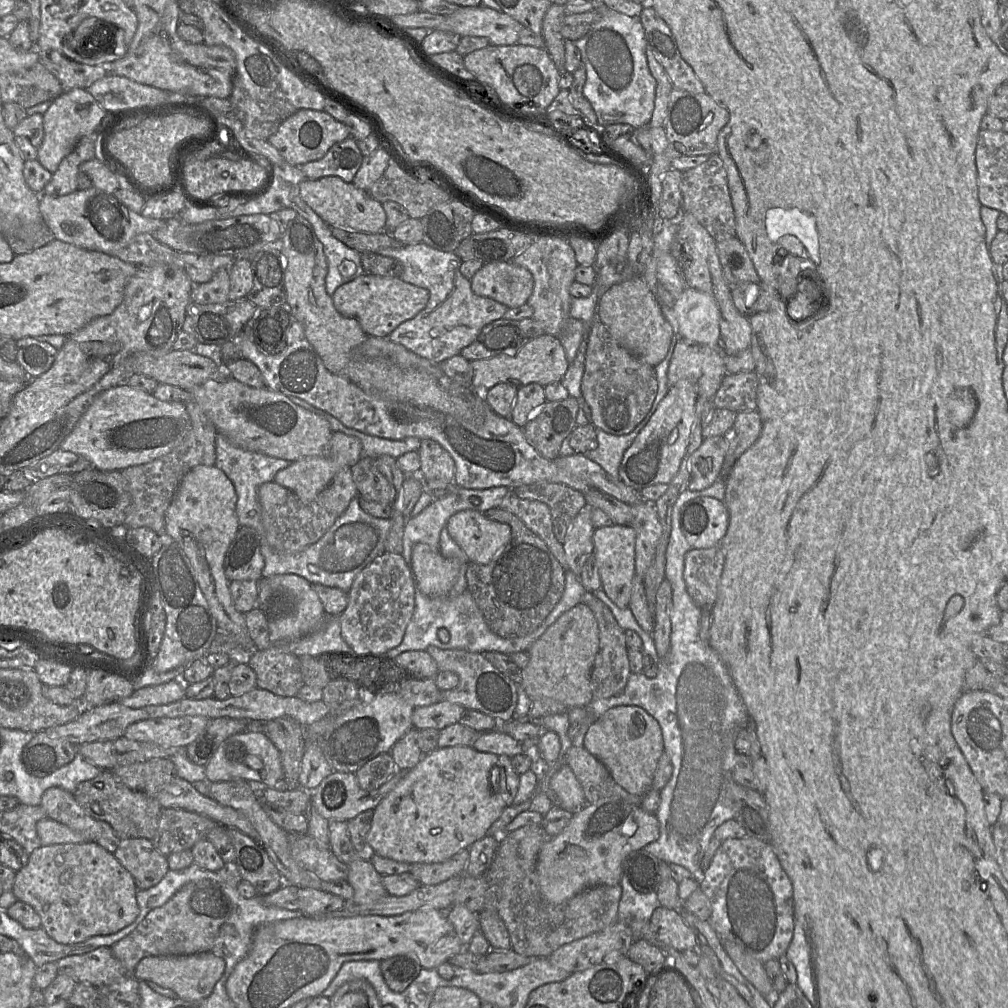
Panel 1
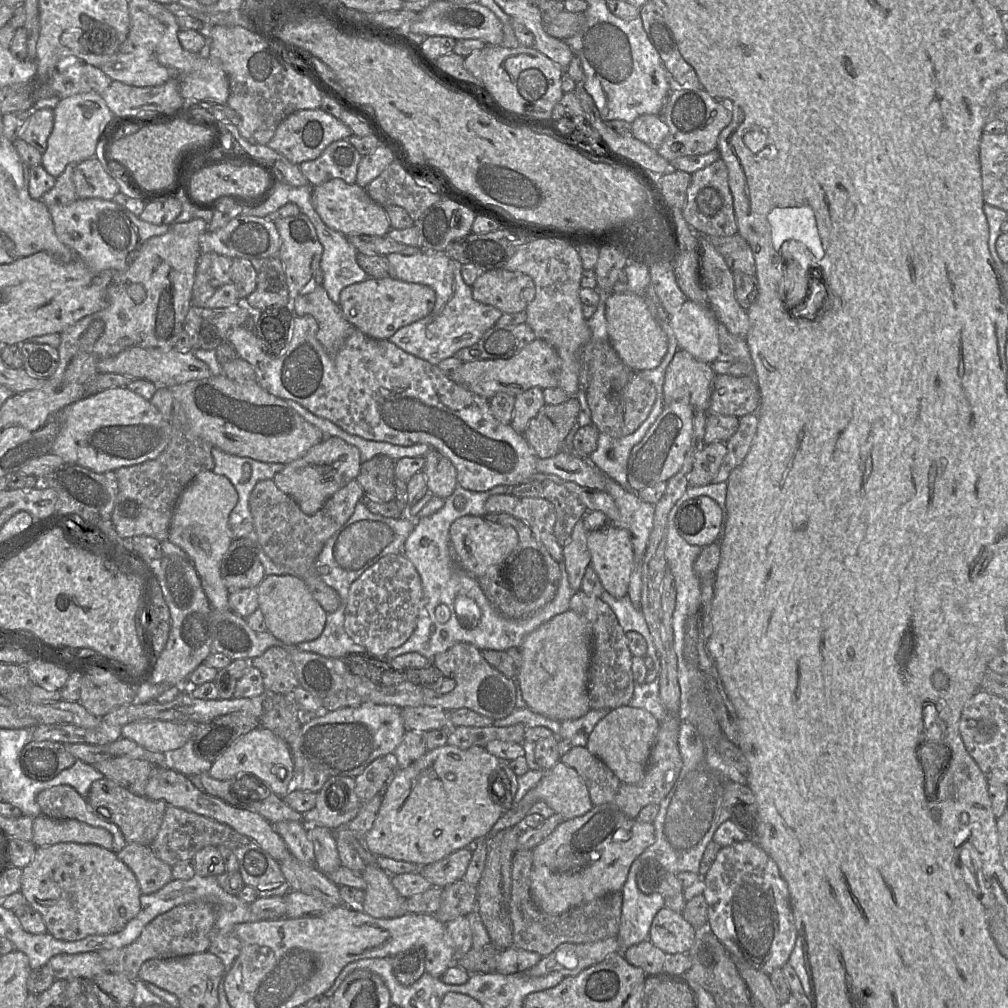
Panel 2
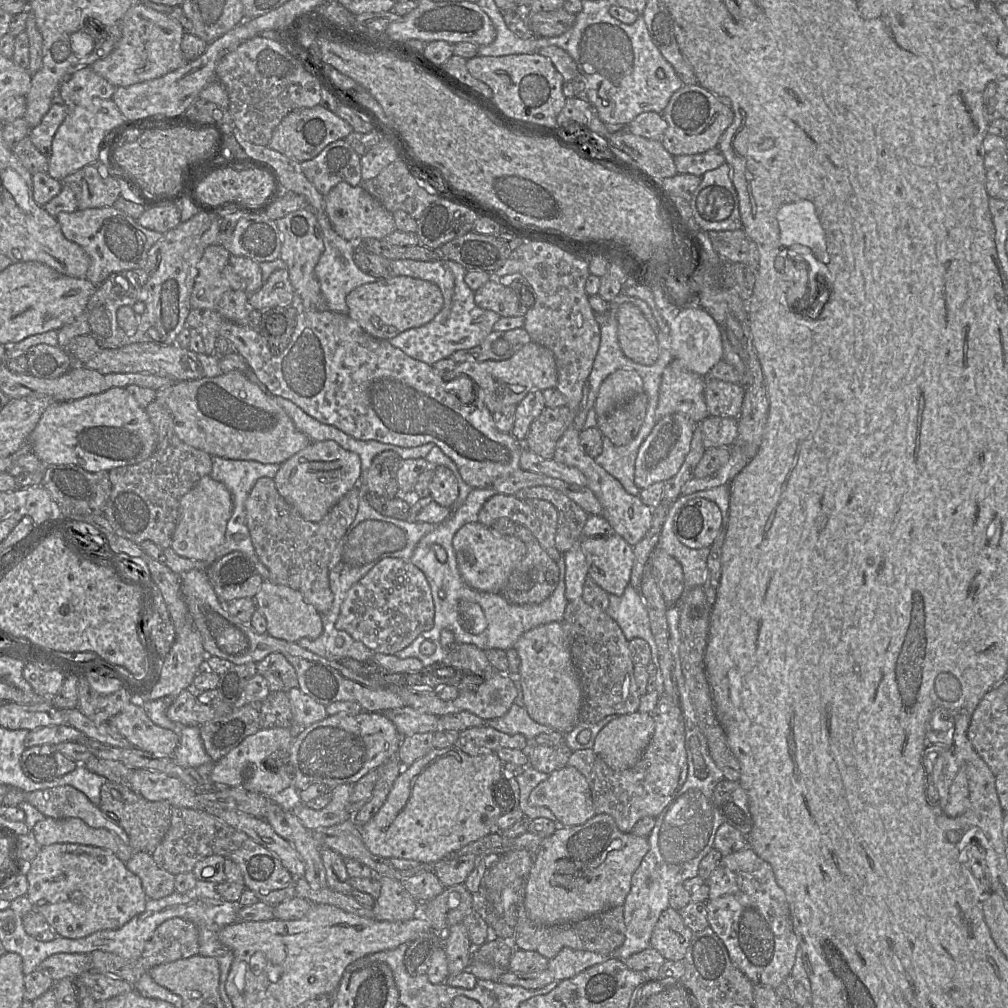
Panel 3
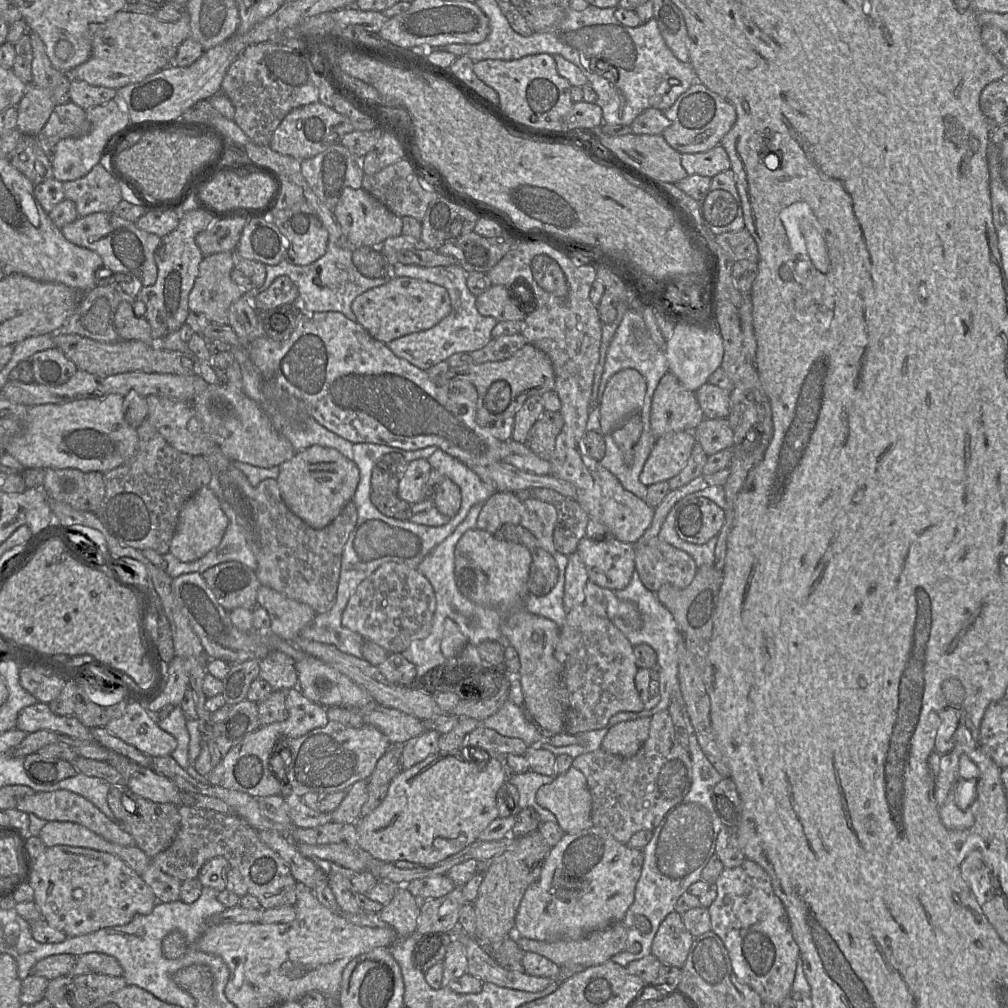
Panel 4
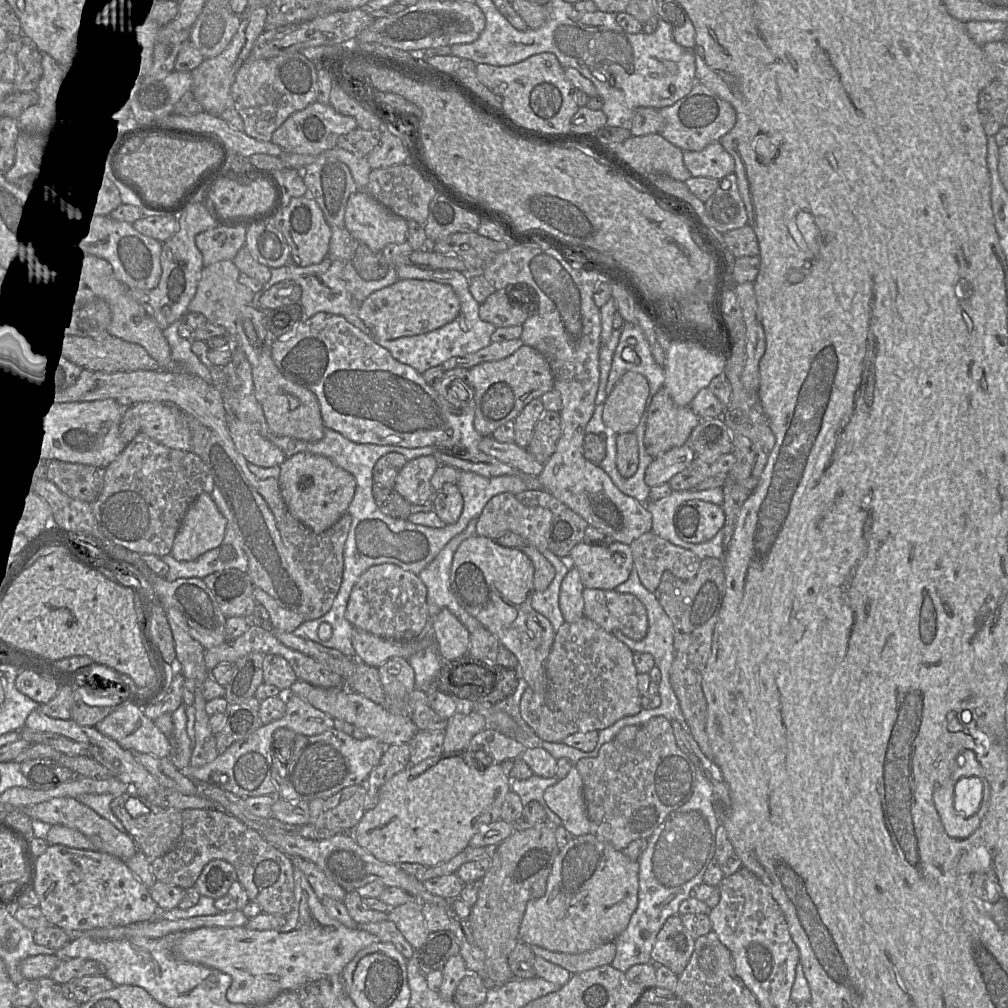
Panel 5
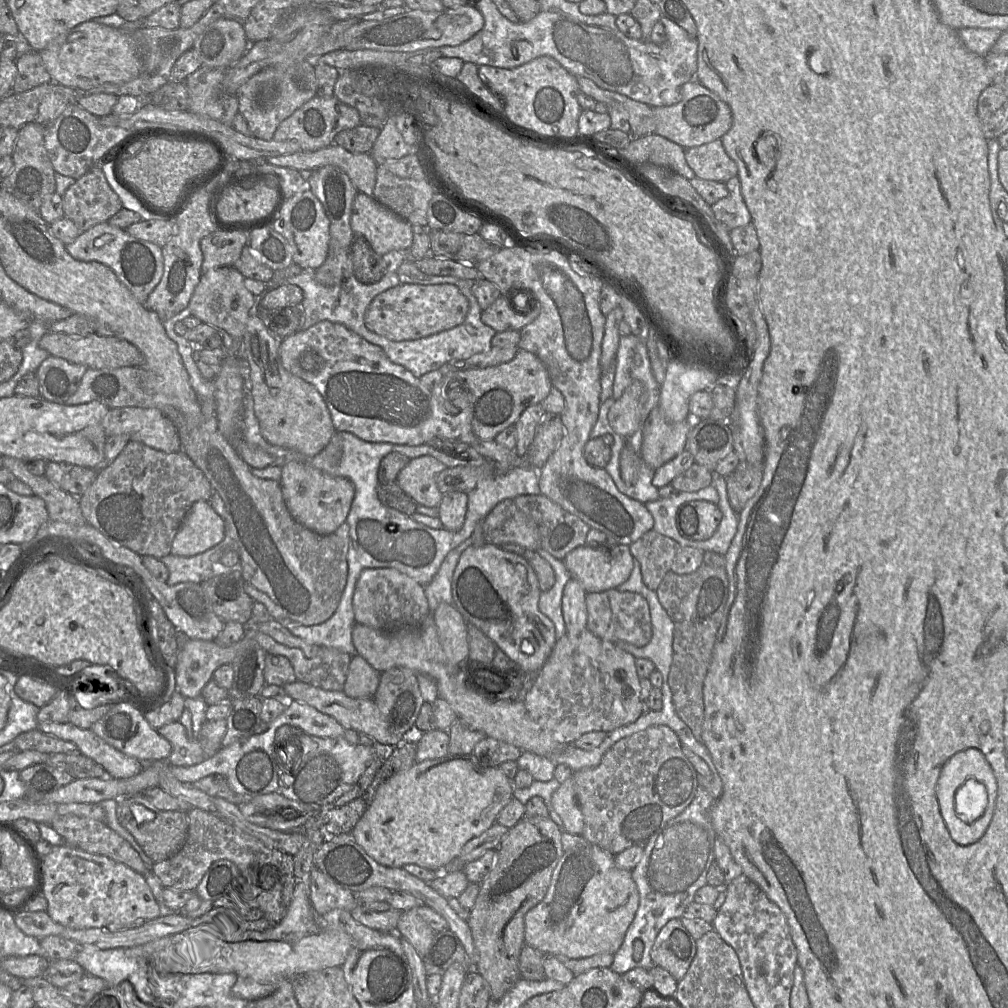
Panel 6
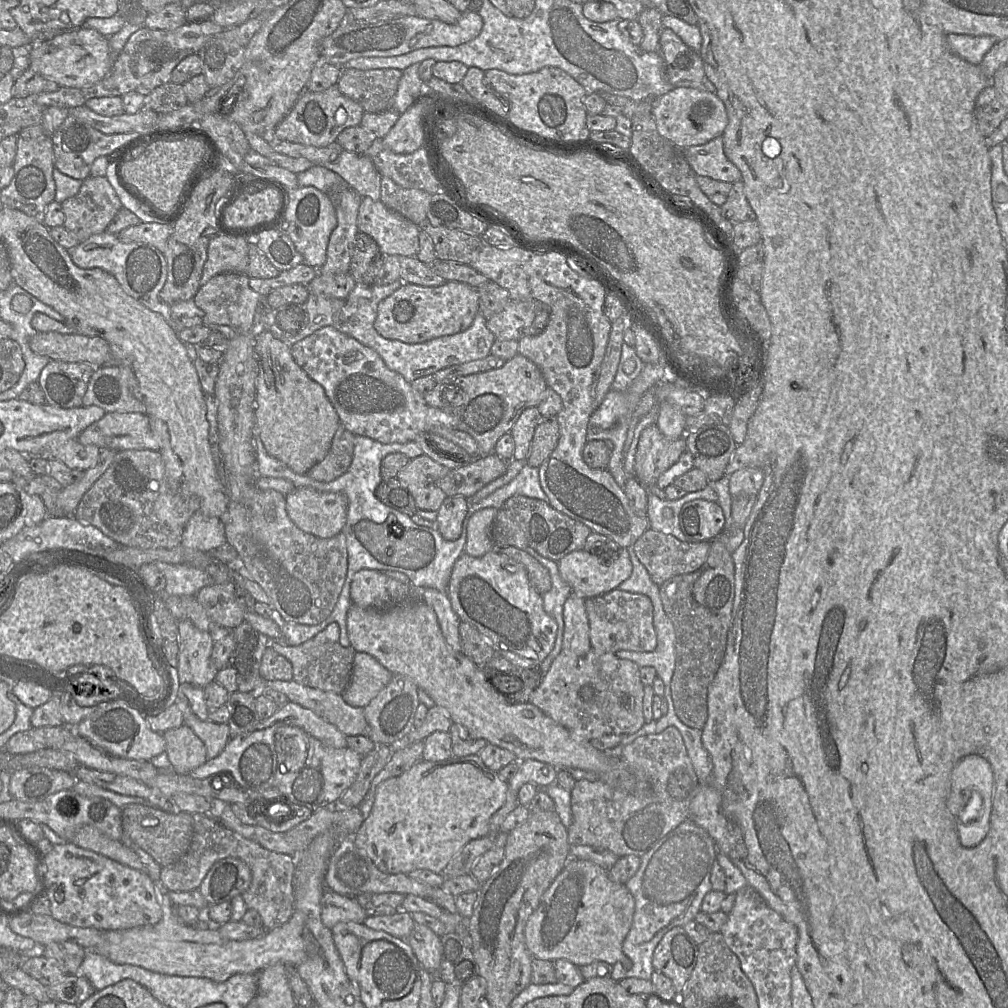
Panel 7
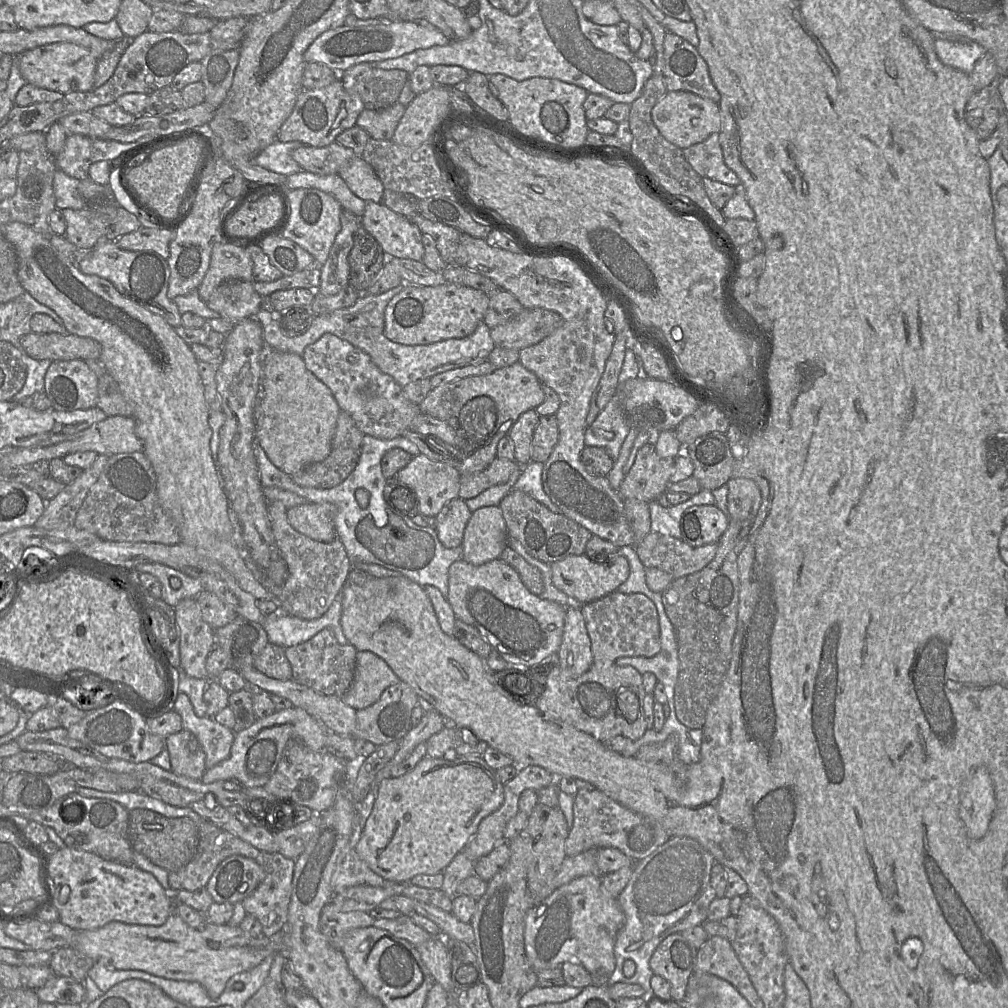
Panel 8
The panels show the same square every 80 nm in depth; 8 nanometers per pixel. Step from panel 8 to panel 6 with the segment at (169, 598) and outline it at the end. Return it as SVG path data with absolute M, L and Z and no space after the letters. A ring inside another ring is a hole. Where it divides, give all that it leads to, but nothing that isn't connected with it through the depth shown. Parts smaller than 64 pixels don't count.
M224 524L224 539L213 548L192 557L182 557L169 554L159 560L165 564L169 571L169 577L166 581L169 586L174 586L183 582L201 584L206 580L224 574L242 575L239 549L234 539L230 536L227 524Z

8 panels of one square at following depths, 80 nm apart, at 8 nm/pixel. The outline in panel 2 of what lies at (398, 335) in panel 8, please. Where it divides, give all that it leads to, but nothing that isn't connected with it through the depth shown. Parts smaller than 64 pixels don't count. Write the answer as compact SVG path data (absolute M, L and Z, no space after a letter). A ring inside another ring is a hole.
M369 278L345 287L340 293L339 306L345 319L365 335L374 339L388 340L400 328L414 323L434 309L435 291L424 284L397 279Z

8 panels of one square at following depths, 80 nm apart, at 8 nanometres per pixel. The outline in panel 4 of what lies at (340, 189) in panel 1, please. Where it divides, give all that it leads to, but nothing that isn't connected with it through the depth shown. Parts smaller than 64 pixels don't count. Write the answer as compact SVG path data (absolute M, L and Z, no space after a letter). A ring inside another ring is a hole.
M345 188L333 210L333 214L352 247L380 247L386 239L402 234L402 218L394 215L362 188Z

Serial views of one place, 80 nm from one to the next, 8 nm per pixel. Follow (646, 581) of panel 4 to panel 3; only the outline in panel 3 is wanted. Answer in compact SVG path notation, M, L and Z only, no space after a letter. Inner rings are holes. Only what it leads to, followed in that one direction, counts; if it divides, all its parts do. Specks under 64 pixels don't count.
M660 547L652 552L650 563L667 607L675 606L685 590L682 565Z

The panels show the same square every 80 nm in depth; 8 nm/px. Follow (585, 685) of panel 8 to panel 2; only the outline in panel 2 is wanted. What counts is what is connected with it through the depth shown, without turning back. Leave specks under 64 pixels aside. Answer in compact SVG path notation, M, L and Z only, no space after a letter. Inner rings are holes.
M577 591L570 600L570 609L585 617L591 626L592 656L588 670L587 688L589 704L595 710L614 710L628 706L634 693L632 654L628 647L626 633L608 606L600 598L591 597L584 591Z

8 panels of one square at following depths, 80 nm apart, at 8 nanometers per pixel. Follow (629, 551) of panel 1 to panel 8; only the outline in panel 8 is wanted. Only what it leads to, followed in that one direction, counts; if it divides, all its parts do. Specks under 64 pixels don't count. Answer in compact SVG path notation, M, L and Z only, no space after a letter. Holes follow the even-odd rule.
M571 555L551 564L552 583L560 591L567 594L573 604L586 604L598 600L623 584L630 575L630 566L624 555L614 555L605 563L592 561L583 555Z

